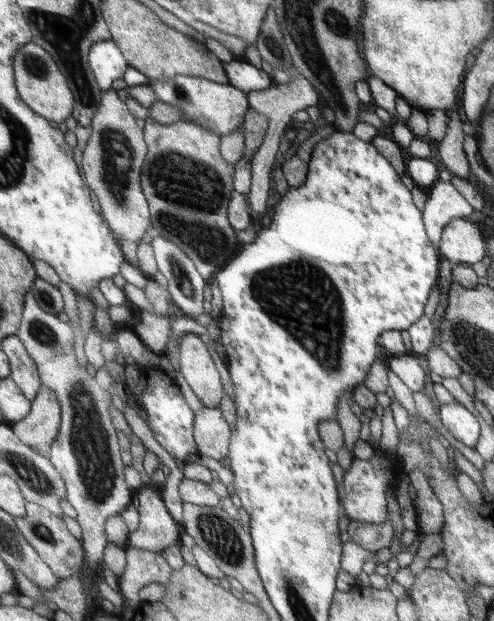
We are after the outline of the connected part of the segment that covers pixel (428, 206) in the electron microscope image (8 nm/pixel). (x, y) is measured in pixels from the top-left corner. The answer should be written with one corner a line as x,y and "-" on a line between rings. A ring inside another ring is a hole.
436,180
428,188
422,210
424,228
427,228
427,237
431,244
438,246
444,226
452,219
470,216
473,208
450,182

